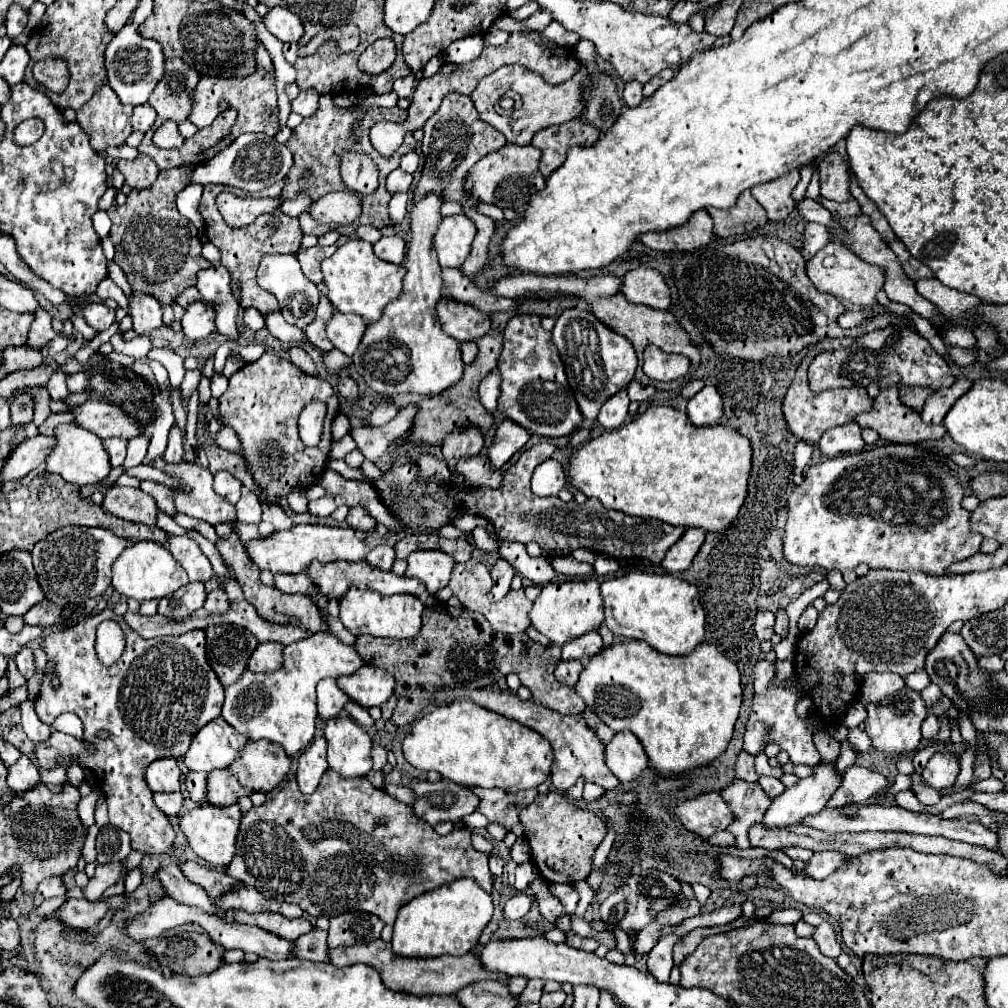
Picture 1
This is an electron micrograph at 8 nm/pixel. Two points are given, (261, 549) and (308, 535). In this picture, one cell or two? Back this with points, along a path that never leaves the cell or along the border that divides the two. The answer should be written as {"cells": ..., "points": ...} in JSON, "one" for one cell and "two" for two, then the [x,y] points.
{"cells":"one","points":[[284,548]]}

